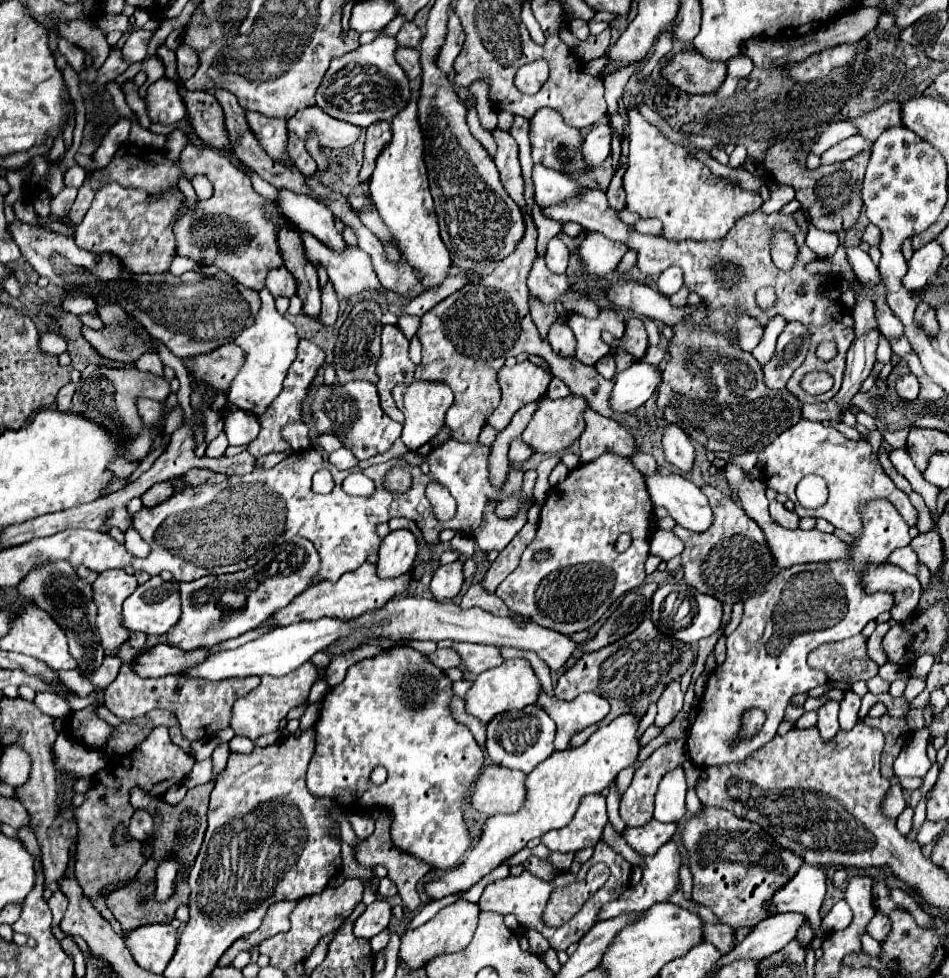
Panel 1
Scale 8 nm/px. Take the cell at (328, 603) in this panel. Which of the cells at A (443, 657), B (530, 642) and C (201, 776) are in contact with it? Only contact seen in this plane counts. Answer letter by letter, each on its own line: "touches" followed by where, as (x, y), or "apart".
A: apart
B: touches (382, 607)
C: apart

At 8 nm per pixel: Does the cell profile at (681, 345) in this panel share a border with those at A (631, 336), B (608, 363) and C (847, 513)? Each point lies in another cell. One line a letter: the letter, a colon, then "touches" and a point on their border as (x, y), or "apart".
A: apart
B: apart
C: touches (779, 434)

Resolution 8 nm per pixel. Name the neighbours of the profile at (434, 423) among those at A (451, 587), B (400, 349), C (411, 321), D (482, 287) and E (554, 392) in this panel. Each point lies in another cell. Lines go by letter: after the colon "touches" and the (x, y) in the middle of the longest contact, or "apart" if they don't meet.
A: apart
B: touches (395, 401)
C: apart
D: touches (449, 387)
E: apart

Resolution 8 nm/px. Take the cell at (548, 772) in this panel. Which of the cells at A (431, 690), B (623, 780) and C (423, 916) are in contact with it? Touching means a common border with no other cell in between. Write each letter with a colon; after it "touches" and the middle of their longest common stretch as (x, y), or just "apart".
A: touches (461, 859)
B: touches (622, 769)
C: touches (445, 896)

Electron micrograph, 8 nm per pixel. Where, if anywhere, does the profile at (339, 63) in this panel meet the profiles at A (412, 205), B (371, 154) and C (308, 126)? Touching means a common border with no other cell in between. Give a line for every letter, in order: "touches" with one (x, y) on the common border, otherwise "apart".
A: touches (404, 105)
B: touches (375, 122)
C: touches (338, 119)

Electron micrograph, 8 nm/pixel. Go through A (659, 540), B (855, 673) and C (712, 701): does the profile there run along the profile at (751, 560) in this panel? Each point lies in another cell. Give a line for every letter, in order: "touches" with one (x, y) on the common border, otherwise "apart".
A: touches (680, 540)
B: apart
C: touches (758, 593)

